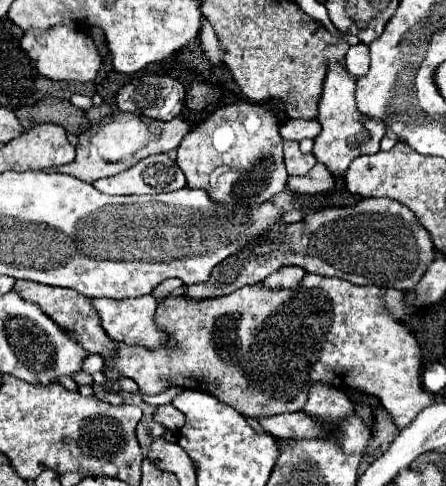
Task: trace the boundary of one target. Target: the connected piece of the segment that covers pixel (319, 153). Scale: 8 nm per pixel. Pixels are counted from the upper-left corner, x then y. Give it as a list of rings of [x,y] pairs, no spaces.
[[[341,64],[329,66],[317,120],[323,126],[323,130],[315,138],[313,156],[319,162],[323,162],[331,170],[331,174],[345,174],[345,170],[357,156],[379,152],[379,142],[387,130],[385,124],[361,118],[361,114],[355,110],[355,78],[349,76],[349,72]]]

